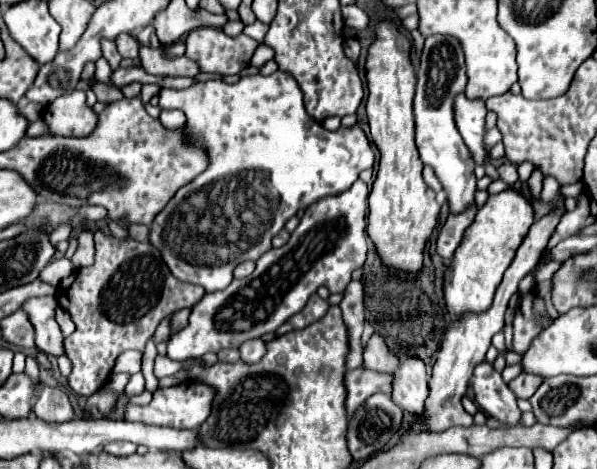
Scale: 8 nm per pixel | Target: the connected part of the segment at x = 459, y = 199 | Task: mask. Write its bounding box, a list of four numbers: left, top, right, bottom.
[413,35,477,215]

